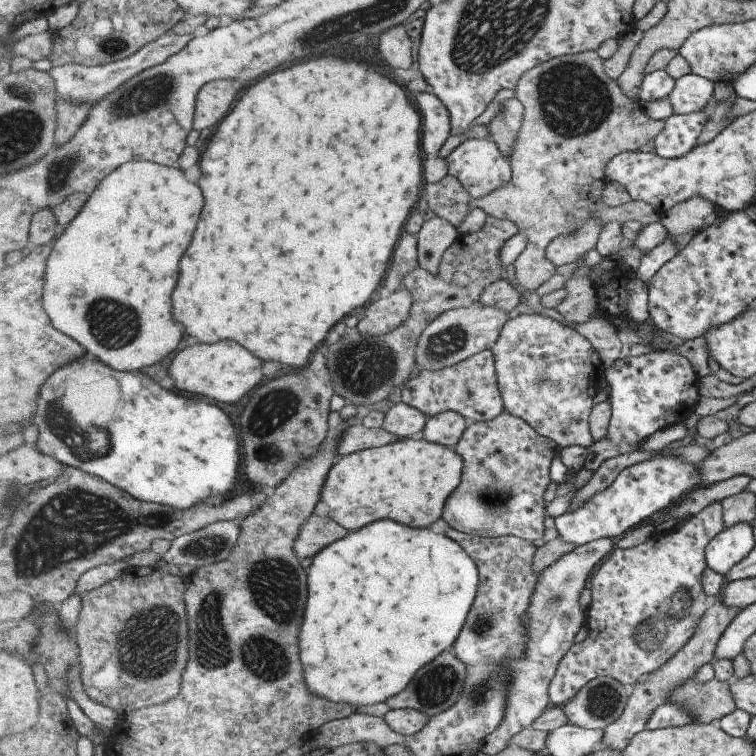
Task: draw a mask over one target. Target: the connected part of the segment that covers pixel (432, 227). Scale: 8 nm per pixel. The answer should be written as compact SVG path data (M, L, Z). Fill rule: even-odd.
M435 217L423 224L418 236L419 267L437 274L449 248L461 234L445 218Z

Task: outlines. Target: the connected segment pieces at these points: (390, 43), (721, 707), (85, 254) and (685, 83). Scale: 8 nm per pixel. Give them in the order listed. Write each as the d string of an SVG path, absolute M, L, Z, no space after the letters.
M405 23L383 32L378 50L385 62L393 69L411 69L413 64L413 42L407 34Z
M716 676L704 684L693 678L671 692L670 702L679 704L687 714L691 714L695 723L719 722L738 710L730 684L721 682Z
M129 162L125 164L125 168L119 168L117 172L113 172L113 176L109 176L109 180L105 180L105 184L101 184L101 188L91 196L91 200L87 200L83 209L77 218L71 222L66 228L60 229L57 238L50 244L53 252L47 260L45 266L45 281L43 286L44 292L44 308L53 318L53 324L57 324L57 328L61 328L61 332L65 332L67 336L75 338L86 353L93 355L97 360L101 360L103 364L113 364L113 368L117 370L143 370L151 364L161 362L163 358L167 358L169 354L173 354L183 336L185 336L185 326L175 322L173 318L173 292L179 280L179 262L185 256L195 228L201 220L201 212L203 212L203 192L197 184L193 184L191 180L187 180L185 172L179 168L165 168L159 164L151 164L151 162Z
M689 74L676 81L675 89L669 96L675 115L689 115L705 111L713 96L711 80L699 75Z

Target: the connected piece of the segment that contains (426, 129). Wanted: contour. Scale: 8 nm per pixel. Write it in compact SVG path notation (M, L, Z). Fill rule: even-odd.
M426 91L412 94L423 120L423 144L428 156L436 156L451 136L451 116L447 106L434 93Z

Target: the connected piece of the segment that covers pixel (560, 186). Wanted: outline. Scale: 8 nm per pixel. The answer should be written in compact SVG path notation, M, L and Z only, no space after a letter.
M588 51L577 55L564 55L533 68L533 70L527 72L525 76L521 78L521 81L515 90L515 96L523 104L525 115L523 116L523 126L521 126L521 131L519 132L519 136L517 136L517 142L515 142L513 152L511 152L511 158L508 159L511 164L513 178L511 178L511 182L507 182L505 186L493 190L491 194L487 194L487 196L483 196L483 198L472 199L471 205L469 206L469 213L472 210L475 210L475 208L482 209L488 216L511 220L513 224L519 226L519 233L527 234L527 238L529 238L527 248L525 248L521 256L517 258L517 261L514 263L514 268L518 284L526 291L537 292L545 282L548 282L557 274L557 266L553 264L551 260L548 260L548 257L546 256L546 249L557 236L576 232L577 230L584 228L589 220L595 220L595 222L601 222L601 224L604 225L611 222L622 223L623 221L641 222L643 225L660 222L659 220L661 220L661 218L659 218L657 210L655 210L652 205L641 201L628 203L622 207L607 206L607 204L603 202L603 192L609 181L607 171L612 160L623 153L638 151L639 148L643 148L643 146L645 146L647 142L651 142L651 140L655 141L657 136L660 136L661 132L664 132L666 121L655 120L651 116L648 116L642 102L631 100L631 98L623 92L623 88L619 85L618 80L610 78L607 75L607 72L605 72L604 60L597 54L597 51Z

